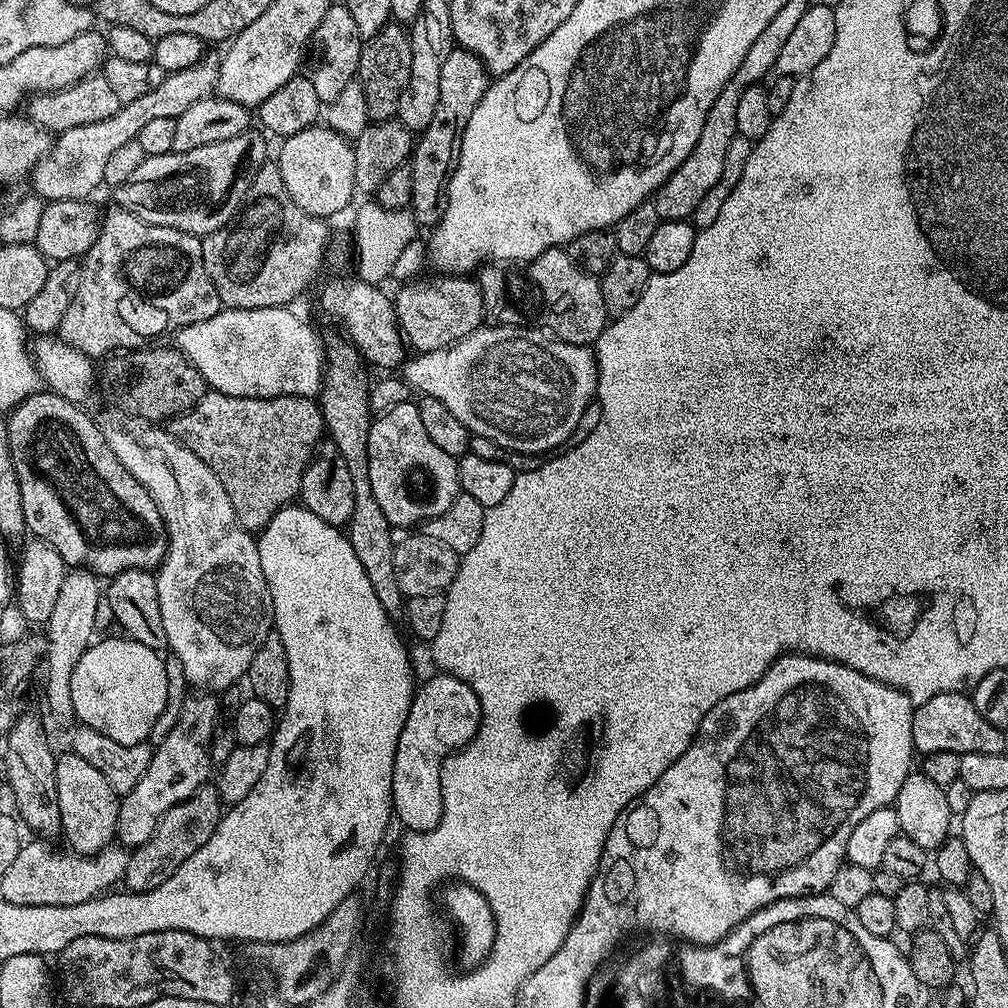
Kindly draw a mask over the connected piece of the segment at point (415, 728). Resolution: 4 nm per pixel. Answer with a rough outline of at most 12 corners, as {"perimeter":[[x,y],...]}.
{"perimeter":[[435,675],[413,693],[391,772],[393,815],[441,820],[440,767],[471,741],[480,703]]}

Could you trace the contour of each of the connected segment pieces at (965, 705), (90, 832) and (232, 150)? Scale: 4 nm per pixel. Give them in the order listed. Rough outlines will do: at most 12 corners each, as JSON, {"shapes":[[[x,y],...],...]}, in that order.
{"shapes":[[[934,694],[915,705],[912,747],[998,754],[1002,729],[971,695]],[[56,758],[60,831],[88,856],[113,843],[120,796],[86,758]],[[263,131],[145,156],[115,203],[206,237],[265,163]]]}

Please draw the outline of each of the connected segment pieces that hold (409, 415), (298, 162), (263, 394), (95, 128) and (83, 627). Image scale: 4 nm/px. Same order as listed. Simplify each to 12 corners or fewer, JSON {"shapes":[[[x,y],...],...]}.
{"shapes":[[[415,403],[368,431],[370,490],[397,529],[433,520],[460,486],[457,457]],[[317,122],[283,137],[286,194],[333,218],[357,191],[354,144]],[[291,307],[224,308],[175,347],[209,389],[310,396],[320,336]],[[218,60],[170,72],[118,114],[59,133],[34,166],[45,202],[88,200],[106,162],[153,118],[215,89]],[[73,567],[46,625],[44,704],[71,721],[70,678],[97,635],[102,584]]]}

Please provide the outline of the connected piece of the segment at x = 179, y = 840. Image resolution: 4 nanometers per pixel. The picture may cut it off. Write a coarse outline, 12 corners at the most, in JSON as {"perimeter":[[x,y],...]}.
{"perimeter":[[211,783],[131,849],[123,883],[151,892],[220,824]]}

